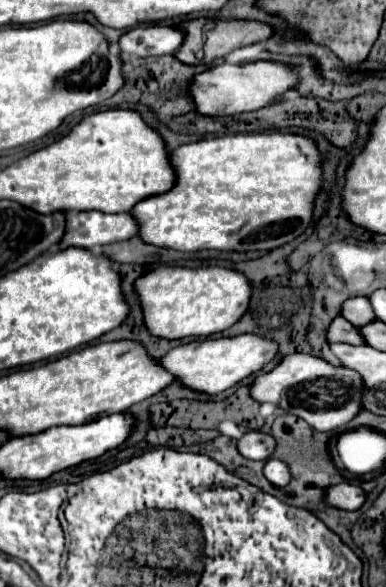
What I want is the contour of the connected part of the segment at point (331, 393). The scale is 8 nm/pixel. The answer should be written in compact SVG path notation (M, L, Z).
M290 354L274 370L254 380L252 398L258 402L272 402L288 414L304 418L318 432L332 432L346 426L364 410L364 390L366 386L356 370L334 366L312 354Z

